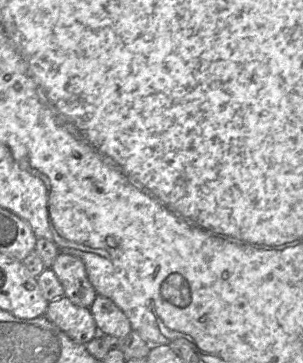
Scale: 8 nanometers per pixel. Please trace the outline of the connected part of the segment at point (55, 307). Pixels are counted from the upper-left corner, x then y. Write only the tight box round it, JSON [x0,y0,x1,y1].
[45,296,99,345]

